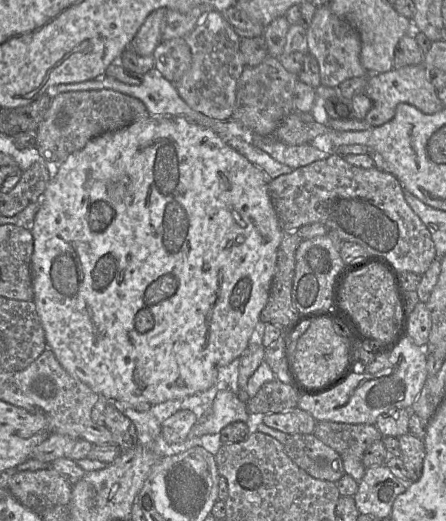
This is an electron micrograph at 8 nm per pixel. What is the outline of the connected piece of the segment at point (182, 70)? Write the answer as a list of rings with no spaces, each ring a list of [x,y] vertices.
[[[184,38],[160,42],[153,52],[153,57],[155,68],[172,84],[184,76],[192,62],[192,53]]]

